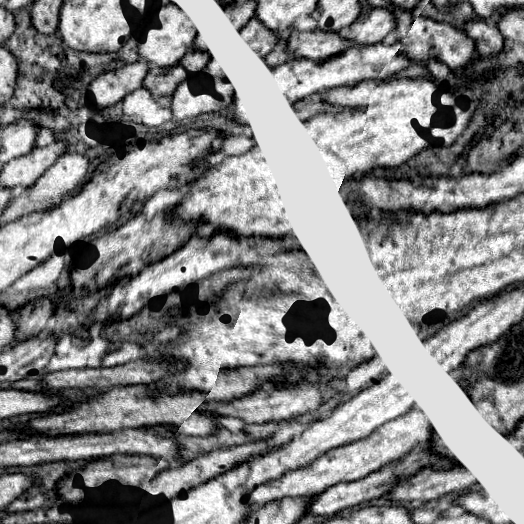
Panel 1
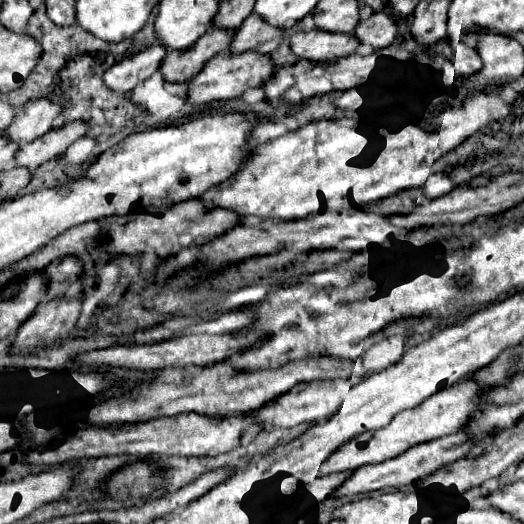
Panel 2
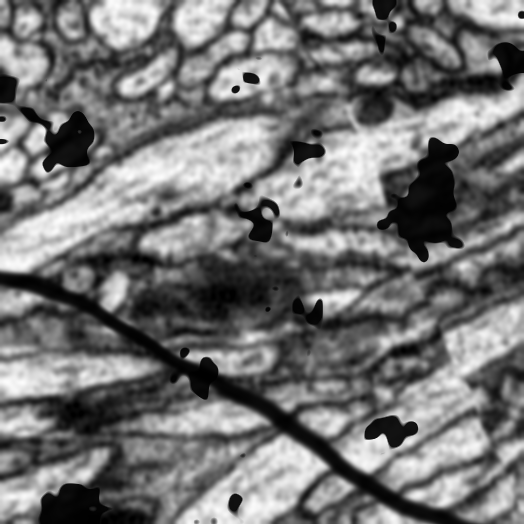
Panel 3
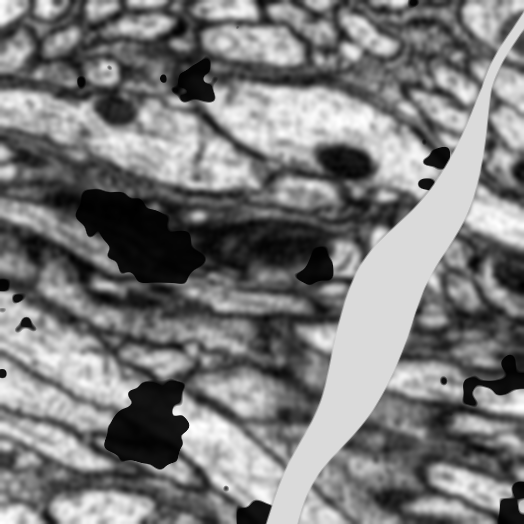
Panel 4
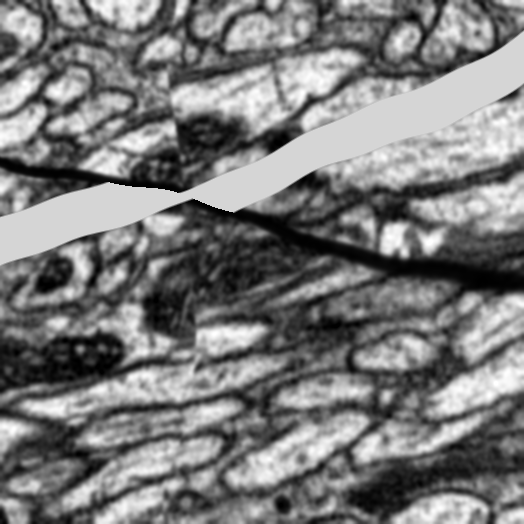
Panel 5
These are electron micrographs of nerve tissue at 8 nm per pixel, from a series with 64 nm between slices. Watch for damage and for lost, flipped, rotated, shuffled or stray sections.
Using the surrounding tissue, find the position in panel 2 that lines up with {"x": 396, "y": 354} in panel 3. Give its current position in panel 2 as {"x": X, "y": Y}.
{"x": 400, "y": 313}

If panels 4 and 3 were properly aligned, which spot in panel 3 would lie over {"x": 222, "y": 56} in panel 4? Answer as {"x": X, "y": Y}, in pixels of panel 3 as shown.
{"x": 292, "y": 84}

